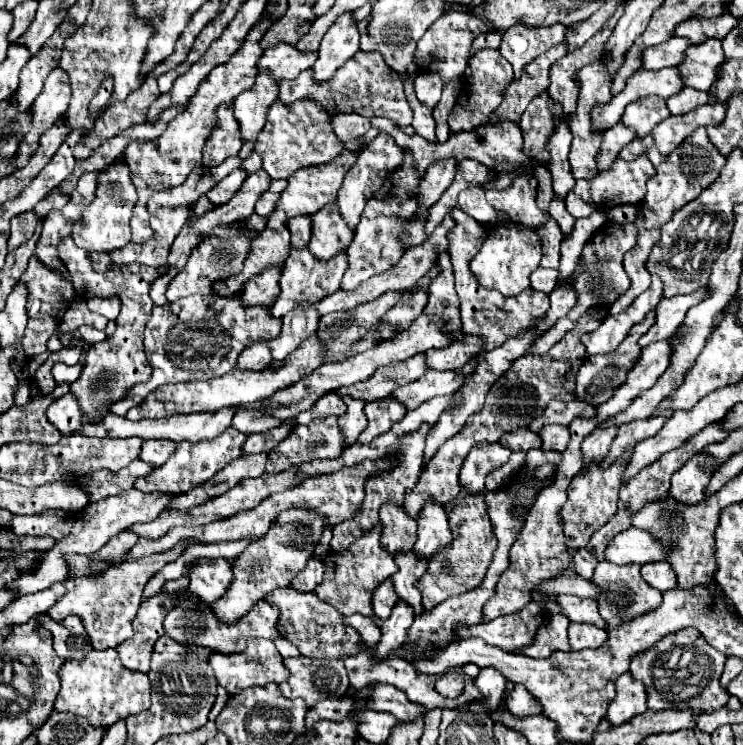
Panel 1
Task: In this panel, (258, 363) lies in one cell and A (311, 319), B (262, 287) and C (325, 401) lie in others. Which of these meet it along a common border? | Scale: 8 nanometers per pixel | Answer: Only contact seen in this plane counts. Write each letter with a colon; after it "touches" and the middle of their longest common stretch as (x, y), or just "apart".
A: touches (269, 350)
B: apart
C: apart

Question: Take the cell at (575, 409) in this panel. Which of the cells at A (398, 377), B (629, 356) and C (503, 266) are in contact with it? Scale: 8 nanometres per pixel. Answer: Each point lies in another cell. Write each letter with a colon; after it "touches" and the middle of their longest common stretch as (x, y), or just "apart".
A: apart
B: touches (590, 403)
C: apart

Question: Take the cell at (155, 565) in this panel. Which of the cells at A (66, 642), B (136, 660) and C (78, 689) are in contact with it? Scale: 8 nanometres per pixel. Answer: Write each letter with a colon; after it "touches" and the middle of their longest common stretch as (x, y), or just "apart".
A: touches (77, 618)
B: touches (132, 627)
C: touches (103, 649)

